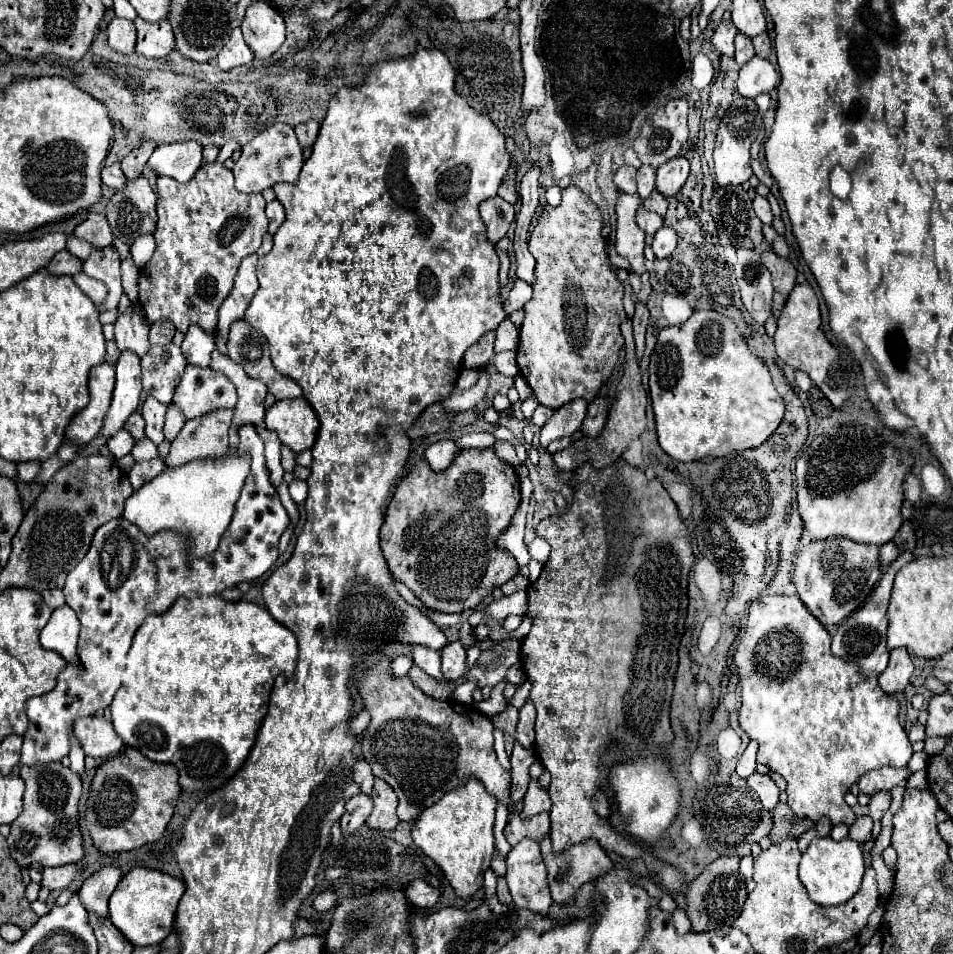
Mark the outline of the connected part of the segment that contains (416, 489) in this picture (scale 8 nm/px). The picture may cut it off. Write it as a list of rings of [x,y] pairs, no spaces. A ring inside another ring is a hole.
[[[492,446],[484,450],[460,450],[454,462],[442,472],[432,472],[428,462],[420,460],[398,482],[380,530],[380,548],[392,576],[406,584],[428,610],[460,614],[478,608],[484,596],[488,596],[494,588],[506,584],[518,574],[518,564],[514,556],[496,546],[496,538],[508,528],[512,514],[518,508],[518,502],[520,478],[510,464],[496,456]],[[448,496],[454,496],[458,506],[452,508],[450,516],[442,516],[448,514],[444,510]]]

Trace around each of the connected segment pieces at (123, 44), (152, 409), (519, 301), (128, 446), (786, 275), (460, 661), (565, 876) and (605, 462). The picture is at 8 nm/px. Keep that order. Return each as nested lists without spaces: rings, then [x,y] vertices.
[[[114,18],[108,24],[106,34],[108,34],[108,44],[116,52],[122,52],[122,54],[132,54],[134,52],[134,46],[136,46],[136,30],[134,30],[134,24],[130,20]]]
[[[148,396],[142,404],[142,416],[146,422],[146,438],[150,438],[154,444],[160,444],[164,440],[162,434],[162,426],[164,426],[164,414],[166,414],[166,406],[160,404],[156,398]]]
[[[516,280],[514,282],[514,288],[508,292],[508,298],[504,302],[504,312],[506,316],[516,312],[516,310],[522,310],[524,304],[532,298],[532,286],[522,282],[522,280]]]
[[[118,430],[118,434],[114,434],[114,438],[110,438],[106,446],[108,446],[110,456],[116,458],[116,460],[120,460],[122,456],[126,456],[132,450],[134,440],[132,440],[132,436],[126,430]]]
[[[772,250],[762,254],[764,266],[772,272],[772,286],[774,286],[774,300],[772,300],[772,312],[778,316],[788,294],[792,292],[796,284],[796,268],[788,258],[782,258],[774,254]]]
[[[450,642],[442,648],[442,674],[454,682],[466,674],[466,648],[460,642]]]
[[[545,837],[540,842],[540,849],[546,870],[548,870],[550,892],[552,892],[554,902],[558,902],[558,904],[564,904],[566,900],[572,900],[574,894],[576,894],[576,890],[582,884],[592,882],[594,878],[598,878],[600,874],[606,874],[612,868],[612,860],[606,856],[606,852],[602,850],[602,846],[594,838],[588,838],[588,840],[580,842],[580,844],[574,844],[574,846],[570,846],[562,854],[554,854],[552,846],[550,846],[550,839]]]
[[[626,318],[622,322],[620,330],[622,330],[622,336],[626,340],[626,366],[624,366],[624,378],[620,380],[618,390],[616,390],[616,400],[610,408],[608,422],[606,422],[604,430],[598,434],[598,438],[594,438],[594,440],[580,438],[578,442],[568,446],[566,450],[556,452],[554,462],[556,462],[558,470],[572,472],[572,470],[576,470],[578,466],[582,466],[586,462],[592,462],[594,468],[606,468],[606,466],[614,464],[622,456],[622,452],[630,446],[630,442],[634,438],[638,438],[646,428],[646,404],[648,404],[648,400],[646,400],[646,392],[642,388],[642,376],[640,376],[640,368],[638,368],[634,338],[632,338],[632,320]]]

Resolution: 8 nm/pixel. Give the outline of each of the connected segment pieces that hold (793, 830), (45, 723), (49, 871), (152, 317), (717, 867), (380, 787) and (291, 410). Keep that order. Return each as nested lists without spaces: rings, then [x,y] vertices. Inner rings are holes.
[[[784,802],[776,804],[776,808],[772,810],[772,816],[774,816],[774,826],[772,826],[772,832],[770,832],[770,840],[774,844],[778,844],[778,842],[782,842],[782,840],[786,840],[790,836],[800,836],[806,830],[814,828],[814,822],[798,818],[788,808],[788,804],[784,804]]]
[[[254,426],[240,428],[238,450],[250,452],[252,468],[236,504],[232,524],[212,556],[188,560],[186,548],[182,546],[184,540],[178,534],[162,532],[156,534],[156,538],[148,538],[124,518],[110,520],[96,530],[88,554],[70,572],[64,584],[66,604],[76,610],[82,624],[78,656],[80,662],[84,662],[84,670],[68,664],[60,672],[58,686],[52,692],[28,698],[26,714],[30,726],[24,734],[22,758],[14,768],[14,774],[22,764],[32,766],[62,760],[70,750],[68,728],[72,722],[80,716],[92,716],[98,710],[104,710],[114,700],[116,690],[122,684],[134,632],[146,616],[162,614],[178,596],[188,592],[210,596],[234,588],[240,582],[252,582],[276,562],[278,540],[288,528],[288,512],[280,504],[276,488],[270,484],[268,470],[264,466],[264,444],[254,432]],[[100,560],[104,560],[104,574]]]
[[[76,864],[56,866],[56,868],[44,868],[42,872],[42,888],[48,890],[64,890],[72,882],[76,874]]]
[[[218,162],[202,164],[190,182],[180,184],[170,180],[172,178],[166,176],[158,178],[158,196],[162,202],[158,206],[158,224],[154,232],[156,250],[140,272],[138,301],[150,322],[166,318],[180,332],[186,332],[190,324],[198,324],[206,332],[214,332],[218,324],[218,308],[232,290],[232,280],[242,258],[254,254],[262,242],[262,236],[268,232],[268,218],[264,214],[266,200],[262,194],[238,192],[234,188],[232,172]]]
[[[718,858],[712,864],[708,864],[702,874],[688,884],[684,896],[688,902],[686,914],[692,922],[692,932],[704,932],[704,930],[716,930],[718,926],[732,926],[738,918],[744,900],[746,900],[746,886],[744,876],[738,872],[740,858]]]
[[[376,778],[370,798],[374,800],[374,810],[368,816],[368,826],[378,828],[378,830],[394,830],[400,820],[396,816],[398,798],[396,798],[394,790],[390,788],[390,784]]]
[[[304,398],[280,400],[266,412],[268,430],[276,430],[280,442],[292,452],[310,450],[318,434],[318,418]]]

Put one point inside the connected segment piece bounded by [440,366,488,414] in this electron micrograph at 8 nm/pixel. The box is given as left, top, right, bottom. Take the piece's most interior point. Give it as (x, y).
(459, 401)

